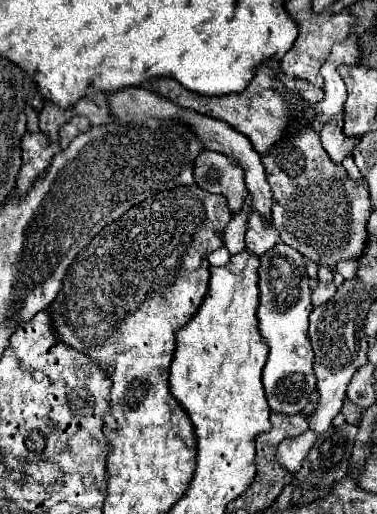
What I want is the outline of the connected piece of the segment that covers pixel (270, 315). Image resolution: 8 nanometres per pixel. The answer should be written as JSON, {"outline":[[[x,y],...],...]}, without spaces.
{"outline":[[[277,243],[261,257],[259,265],[259,335],[269,345],[269,359],[263,367],[263,387],[273,413],[295,415],[305,409],[309,395],[315,391],[313,351],[307,335],[311,305],[309,277],[305,273],[305,259],[299,251]]]}

